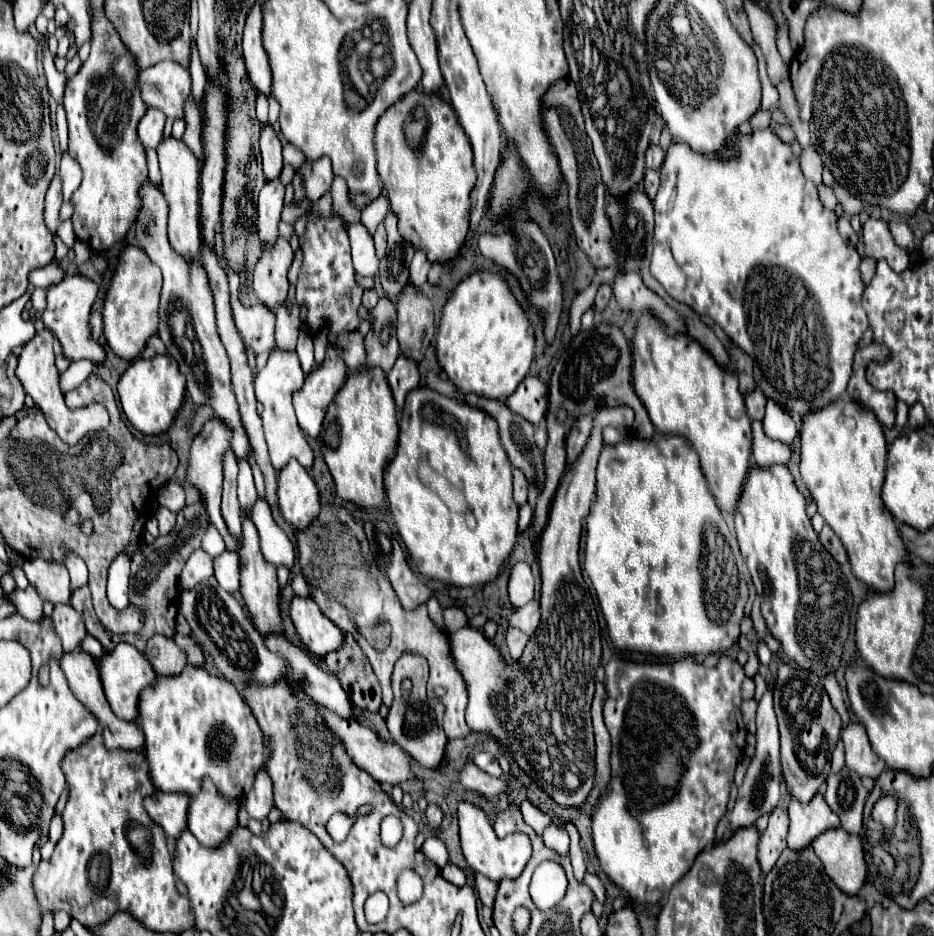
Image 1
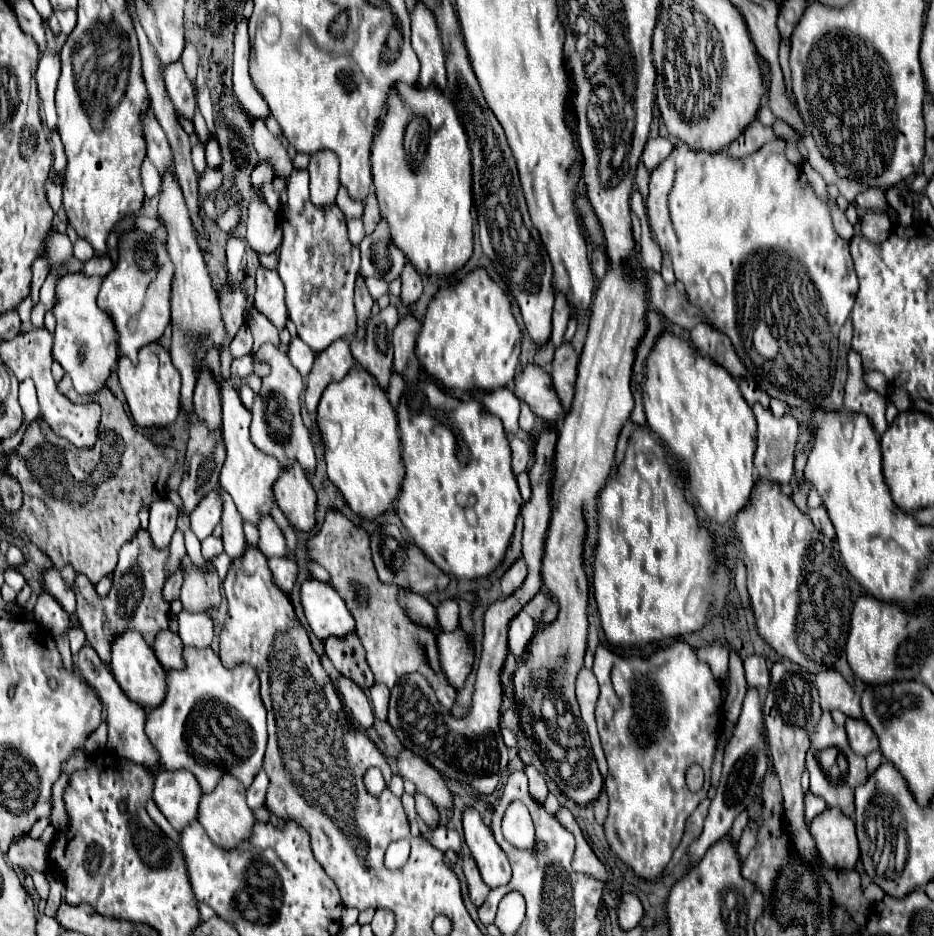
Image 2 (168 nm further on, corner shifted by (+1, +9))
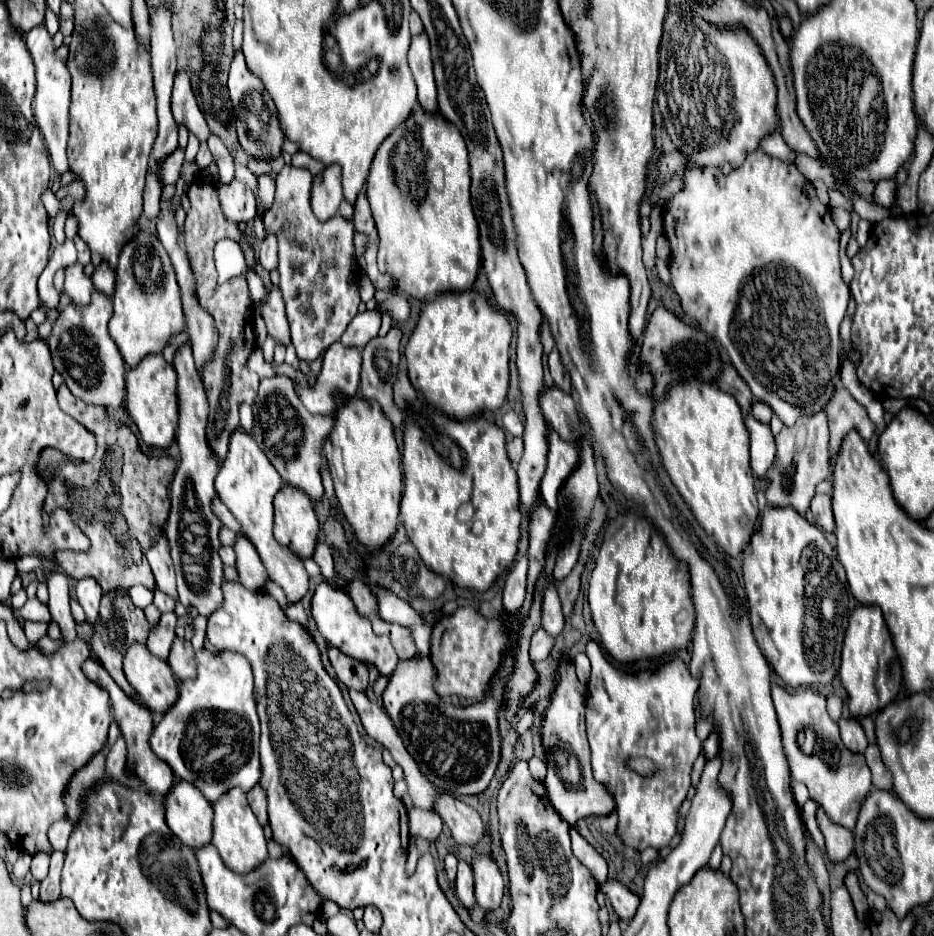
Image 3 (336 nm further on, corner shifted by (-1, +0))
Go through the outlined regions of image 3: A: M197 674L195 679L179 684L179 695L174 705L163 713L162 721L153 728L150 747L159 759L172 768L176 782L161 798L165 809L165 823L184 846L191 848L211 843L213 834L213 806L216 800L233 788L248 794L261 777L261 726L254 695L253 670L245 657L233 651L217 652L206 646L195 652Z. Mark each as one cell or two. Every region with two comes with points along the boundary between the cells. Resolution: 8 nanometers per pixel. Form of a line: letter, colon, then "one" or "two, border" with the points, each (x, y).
A: two, border (176, 779), (190, 782), (211, 802)

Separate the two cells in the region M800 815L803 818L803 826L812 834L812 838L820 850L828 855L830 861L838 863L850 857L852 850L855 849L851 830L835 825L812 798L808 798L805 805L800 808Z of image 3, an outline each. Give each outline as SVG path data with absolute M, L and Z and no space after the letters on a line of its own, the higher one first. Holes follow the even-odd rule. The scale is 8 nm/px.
M808 798L805 805L800 808L800 815L803 818L803 826L808 829L809 834L812 834L812 838L820 847L820 850L825 850L825 839L822 836L822 832L819 829L817 822L817 812L819 806L812 798Z
M819 808L817 812L817 822L825 839L824 852L828 855L829 860L838 863L848 859L852 850L855 849L853 832L840 825L835 825L822 808Z

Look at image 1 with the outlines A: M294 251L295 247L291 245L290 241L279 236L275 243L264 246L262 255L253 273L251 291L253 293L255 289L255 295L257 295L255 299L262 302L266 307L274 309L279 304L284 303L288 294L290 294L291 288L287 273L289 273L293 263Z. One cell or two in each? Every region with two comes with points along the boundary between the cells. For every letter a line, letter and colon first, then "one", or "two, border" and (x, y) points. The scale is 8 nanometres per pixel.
A: one

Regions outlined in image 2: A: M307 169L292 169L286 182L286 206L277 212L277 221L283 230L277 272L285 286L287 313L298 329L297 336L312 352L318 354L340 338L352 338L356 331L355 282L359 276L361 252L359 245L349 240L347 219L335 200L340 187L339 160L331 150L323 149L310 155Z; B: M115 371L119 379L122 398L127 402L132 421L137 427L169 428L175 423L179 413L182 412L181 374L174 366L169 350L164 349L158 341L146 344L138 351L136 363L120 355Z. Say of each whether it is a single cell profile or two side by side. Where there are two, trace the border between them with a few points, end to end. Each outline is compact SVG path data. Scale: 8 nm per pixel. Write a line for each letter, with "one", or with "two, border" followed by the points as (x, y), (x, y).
A: two, border (307, 169), (309, 199), (318, 208), (326, 208), (334, 202)
B: one

